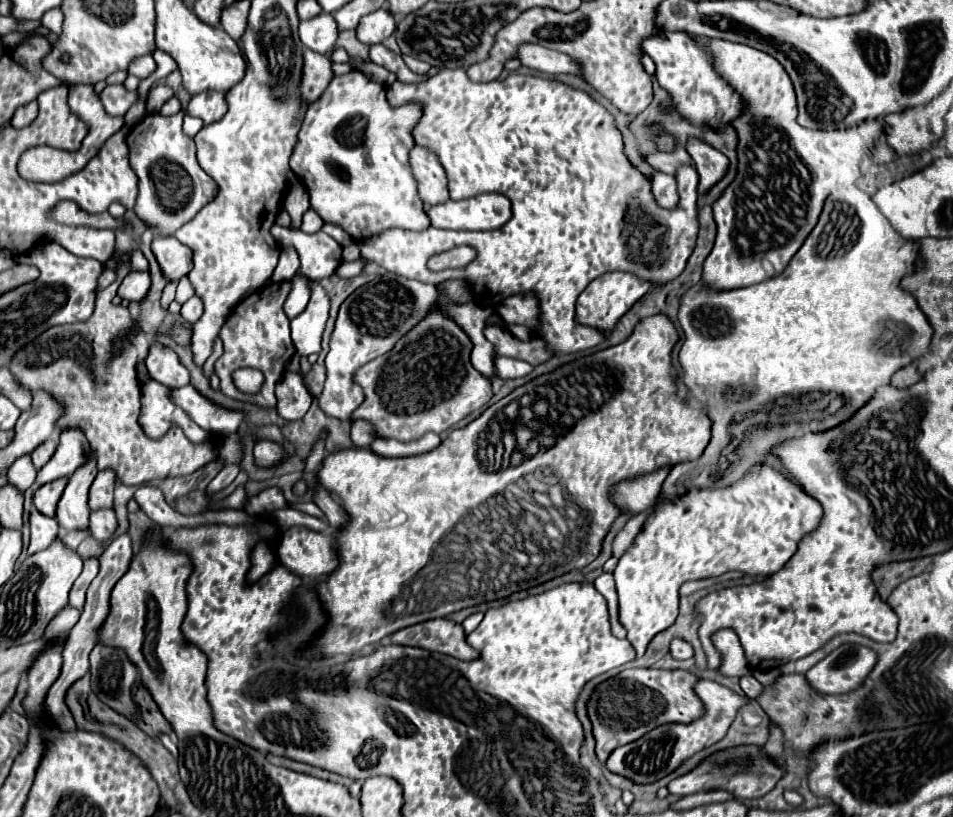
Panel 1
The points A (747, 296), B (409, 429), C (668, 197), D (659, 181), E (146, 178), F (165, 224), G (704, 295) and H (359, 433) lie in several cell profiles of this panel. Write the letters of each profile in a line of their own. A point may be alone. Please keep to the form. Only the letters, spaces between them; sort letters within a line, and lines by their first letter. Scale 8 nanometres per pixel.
A G
B
C D
E F
H

